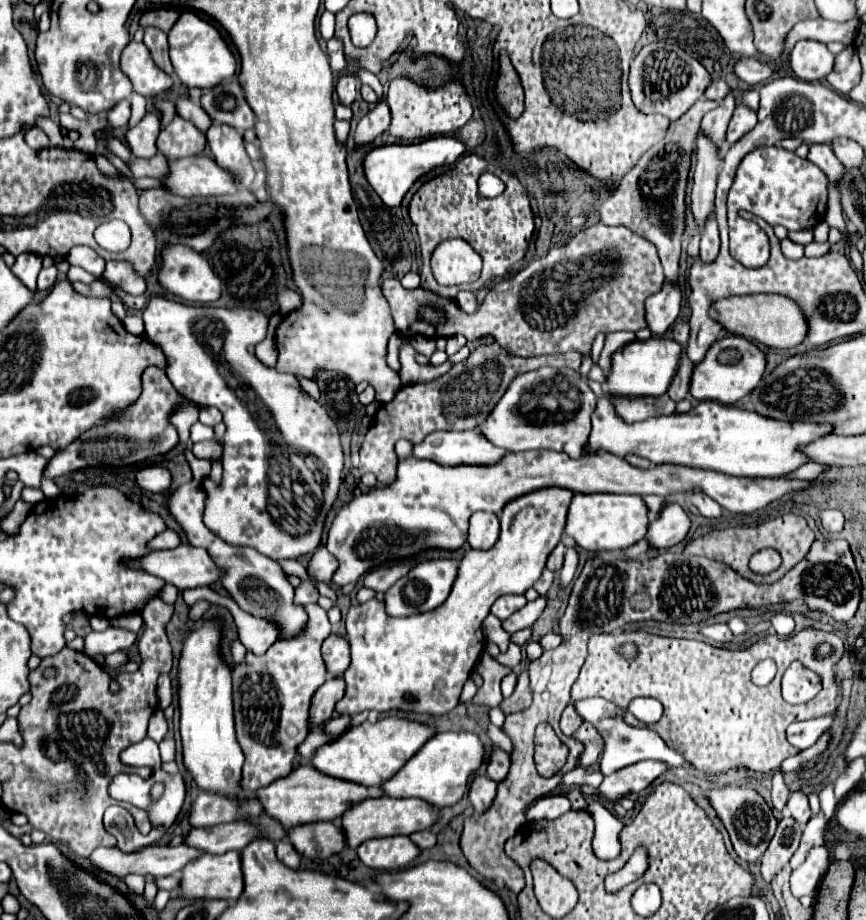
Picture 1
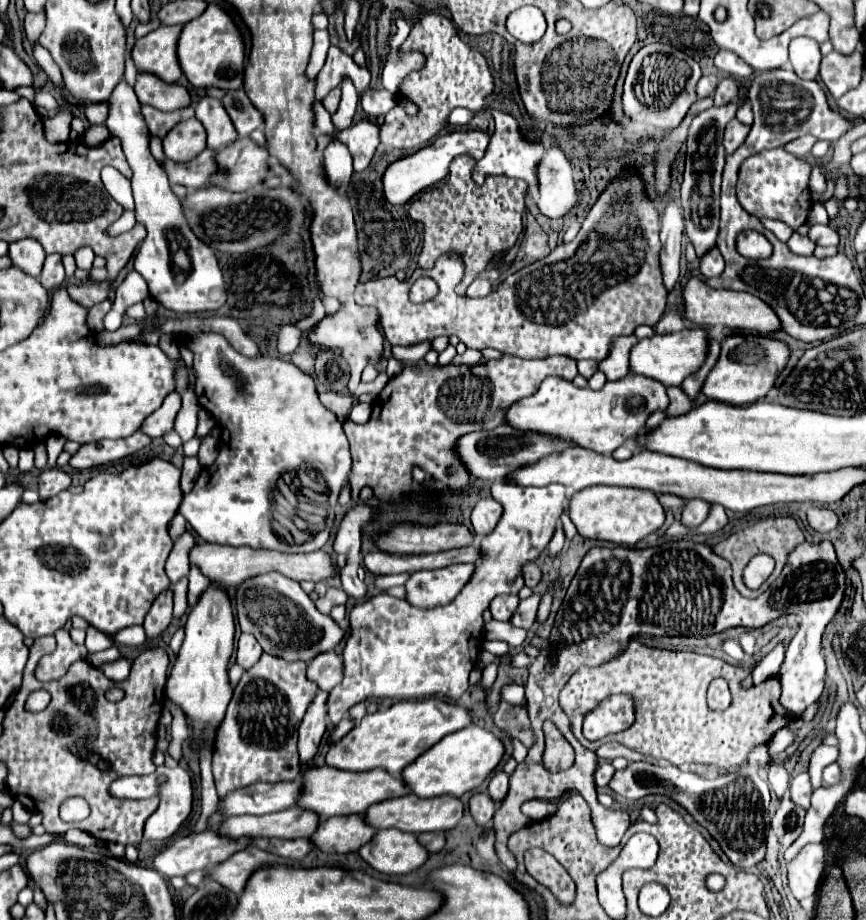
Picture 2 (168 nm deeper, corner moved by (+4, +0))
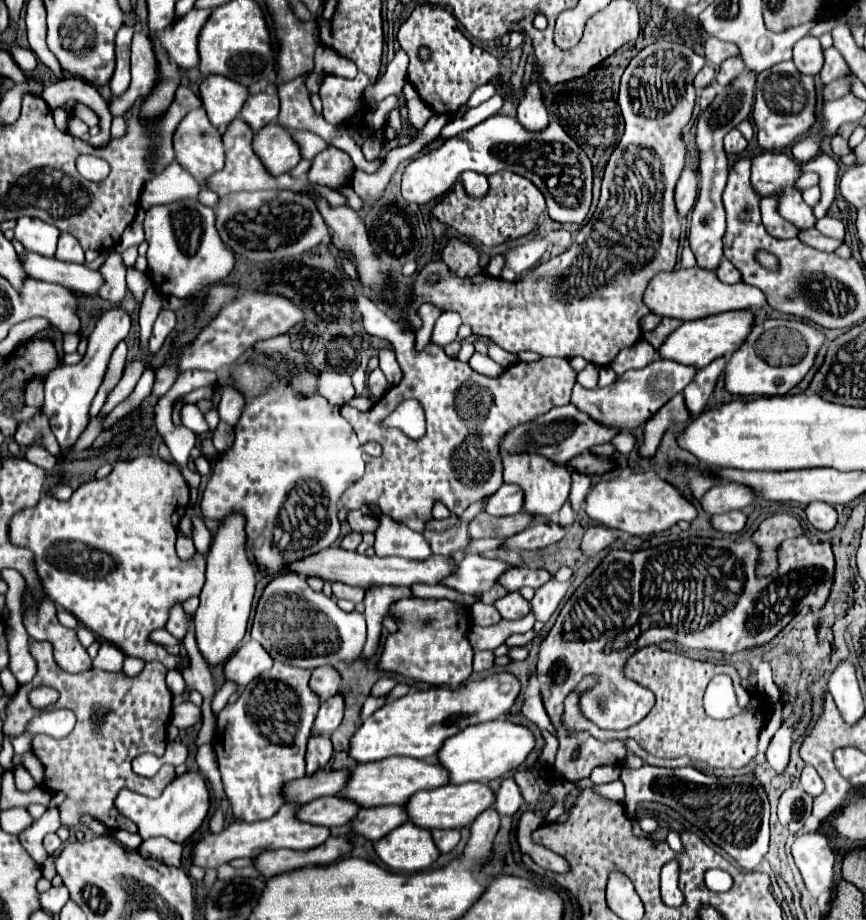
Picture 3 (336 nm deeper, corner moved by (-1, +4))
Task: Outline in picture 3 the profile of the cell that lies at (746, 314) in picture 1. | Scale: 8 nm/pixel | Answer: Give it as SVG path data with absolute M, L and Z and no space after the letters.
M701 267L673 269L667 273L655 275L651 279L651 283L647 285L643 299L651 313L663 315L663 317L675 317L681 321L717 315L717 313L725 313L725 311L737 311L737 309L753 309L755 311L767 303L765 295L757 287L747 285L747 283L737 283L737 285L721 283L713 271L701 269Z

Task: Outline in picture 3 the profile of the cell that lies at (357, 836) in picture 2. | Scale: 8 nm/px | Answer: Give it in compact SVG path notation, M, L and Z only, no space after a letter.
M371 807L357 813L357 817L353 819L353 831L371 841L377 841L405 821L409 821L409 817L403 807Z

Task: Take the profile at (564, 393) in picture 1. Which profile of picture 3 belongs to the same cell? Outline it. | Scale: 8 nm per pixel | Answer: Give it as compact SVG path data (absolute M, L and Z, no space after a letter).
M653 359L653 363L649 363L643 369L627 371L609 387L583 389L579 383L575 383L571 403L577 405L583 413L589 413L593 419L597 419L603 425L617 427L621 431L629 431L633 427L641 427L673 395L681 393L685 389L685 385L691 383L695 373L697 373L695 367L685 367L683 363L671 363L671 359Z

